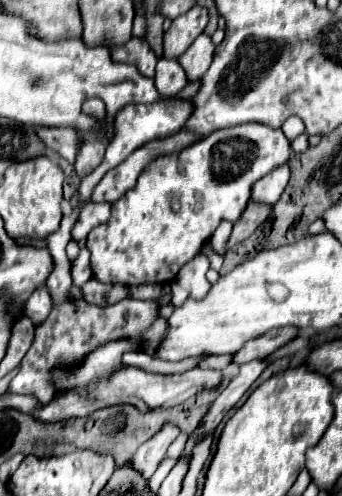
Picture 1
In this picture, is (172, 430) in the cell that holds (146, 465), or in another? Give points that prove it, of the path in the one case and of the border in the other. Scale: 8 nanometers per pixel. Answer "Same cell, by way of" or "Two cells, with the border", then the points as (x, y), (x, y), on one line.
Same cell, by way of (155, 449)

